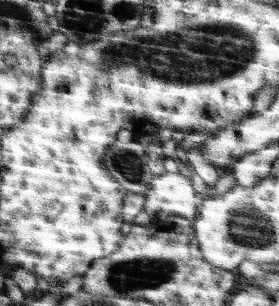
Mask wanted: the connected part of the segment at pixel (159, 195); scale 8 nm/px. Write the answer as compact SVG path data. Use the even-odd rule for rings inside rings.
M165 172L150 180L145 211L152 219L155 216L177 215L193 224L197 205L201 202L195 196L193 181L178 172Z

